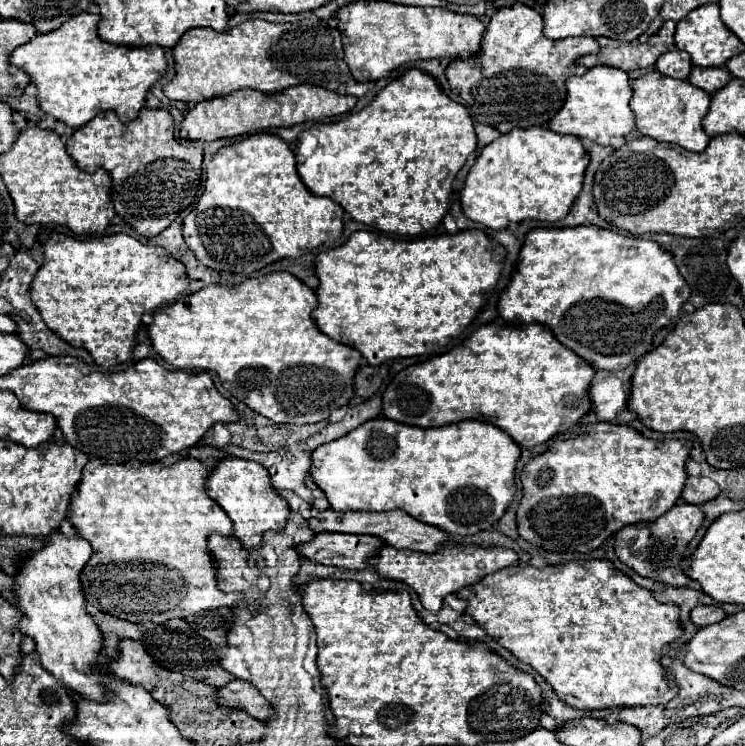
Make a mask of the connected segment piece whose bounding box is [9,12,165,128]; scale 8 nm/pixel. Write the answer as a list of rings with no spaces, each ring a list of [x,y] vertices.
[[[81,12],[49,34],[37,34],[27,44],[13,50],[9,62],[21,68],[37,88],[37,102],[45,114],[67,126],[79,128],[93,120],[97,112],[115,110],[119,120],[135,120],[145,106],[149,88],[165,74],[165,54],[161,46],[127,48],[109,44],[97,34],[99,16]]]

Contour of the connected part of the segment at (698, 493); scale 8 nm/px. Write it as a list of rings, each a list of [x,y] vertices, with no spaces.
[[[689,476],[681,492],[681,500],[687,504],[705,504],[715,496],[719,496],[719,486],[711,478],[703,476]]]

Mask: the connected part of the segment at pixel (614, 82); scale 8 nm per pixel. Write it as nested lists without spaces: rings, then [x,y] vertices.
[[[611,66],[589,68],[583,76],[573,76],[567,80],[567,100],[551,118],[549,130],[577,138],[589,138],[597,144],[609,144],[609,138],[627,136],[635,128],[635,116],[629,108],[629,100],[631,86],[627,72]]]

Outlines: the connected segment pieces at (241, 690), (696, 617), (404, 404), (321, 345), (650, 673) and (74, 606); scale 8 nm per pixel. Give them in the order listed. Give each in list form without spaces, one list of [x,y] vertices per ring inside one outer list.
[[[231,680],[229,684],[217,688],[217,702],[223,704],[225,708],[245,710],[249,716],[259,718],[259,720],[267,720],[273,712],[267,700],[259,696],[259,692],[243,680]]]
[[[697,606],[697,608],[691,610],[689,620],[691,620],[695,626],[703,628],[703,626],[709,626],[709,624],[721,622],[725,616],[727,616],[727,614],[723,612],[721,606]]]
[[[487,324],[477,328],[463,344],[455,346],[453,350],[437,354],[395,374],[383,392],[383,414],[391,420],[423,428],[477,418],[505,430],[521,448],[533,448],[549,442],[555,434],[571,430],[589,412],[591,402],[587,390],[593,376],[595,368],[559,344],[551,330],[541,324]]]
[[[273,272],[273,274],[267,274],[267,276],[261,276],[261,278],[249,278],[241,284],[235,284],[235,286],[221,286],[221,284],[211,284],[207,288],[201,288],[199,292],[193,292],[189,296],[183,296],[179,298],[177,302],[161,308],[159,312],[153,314],[153,320],[151,324],[147,324],[147,330],[149,330],[149,338],[151,338],[151,344],[153,344],[153,350],[165,358],[169,364],[173,364],[175,368],[201,368],[201,370],[213,370],[217,372],[217,376],[221,378],[223,386],[237,398],[241,400],[243,404],[247,404],[253,412],[269,418],[271,422],[275,424],[313,424],[313,422],[319,422],[319,420],[325,420],[329,416],[331,410],[335,408],[341,408],[341,406],[347,406],[351,402],[351,398],[355,396],[353,394],[353,374],[361,362],[361,356],[359,352],[355,352],[355,348],[347,348],[345,344],[339,344],[335,340],[331,340],[329,336],[325,336],[315,324],[313,324],[313,318],[311,318],[311,312],[317,308],[317,296],[311,288],[307,288],[299,278],[295,278],[293,274],[289,272]]]
[[[573,560],[543,568],[527,565],[517,562],[477,584],[461,588],[455,596],[467,602],[465,614],[517,660],[537,670],[551,684],[557,698],[569,706],[597,710],[665,704],[675,698],[679,690],[671,686],[671,678],[659,662],[661,648],[683,634],[675,604],[659,604],[649,590],[637,586],[607,560]]]
[[[55,530],[41,552],[31,552],[31,556],[21,560],[19,572],[13,576],[13,596],[17,598],[15,606],[23,614],[17,628],[23,636],[33,638],[41,666],[73,692],[89,700],[103,700],[103,688],[95,676],[95,670],[107,670],[99,664],[99,658],[103,658],[101,632],[85,610],[79,586],[79,572],[89,556],[91,544],[87,540],[81,536],[65,538]]]

